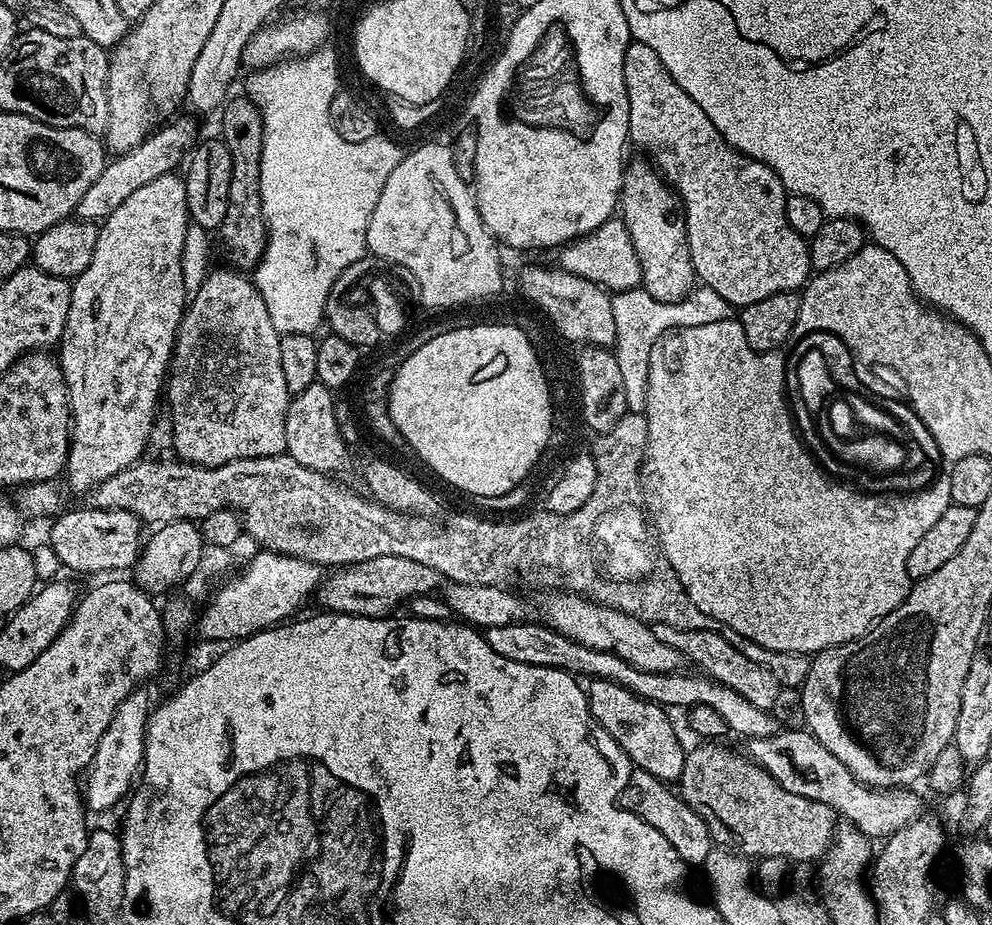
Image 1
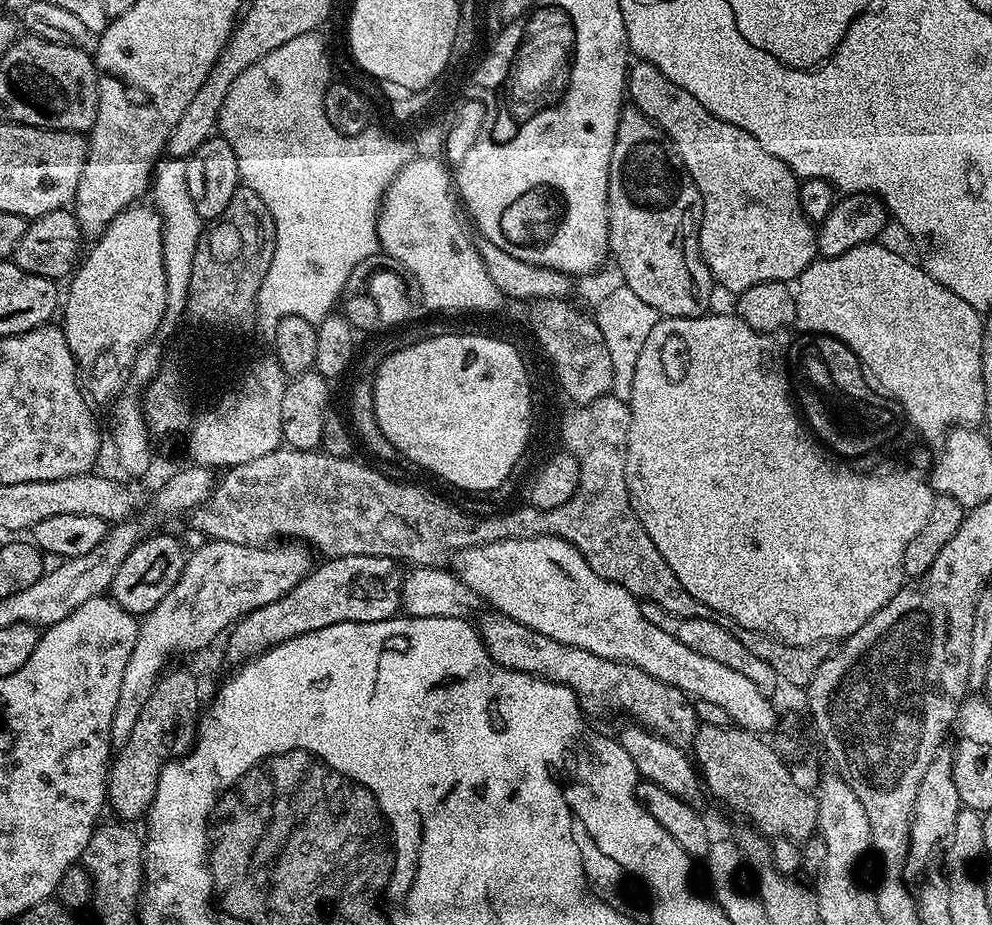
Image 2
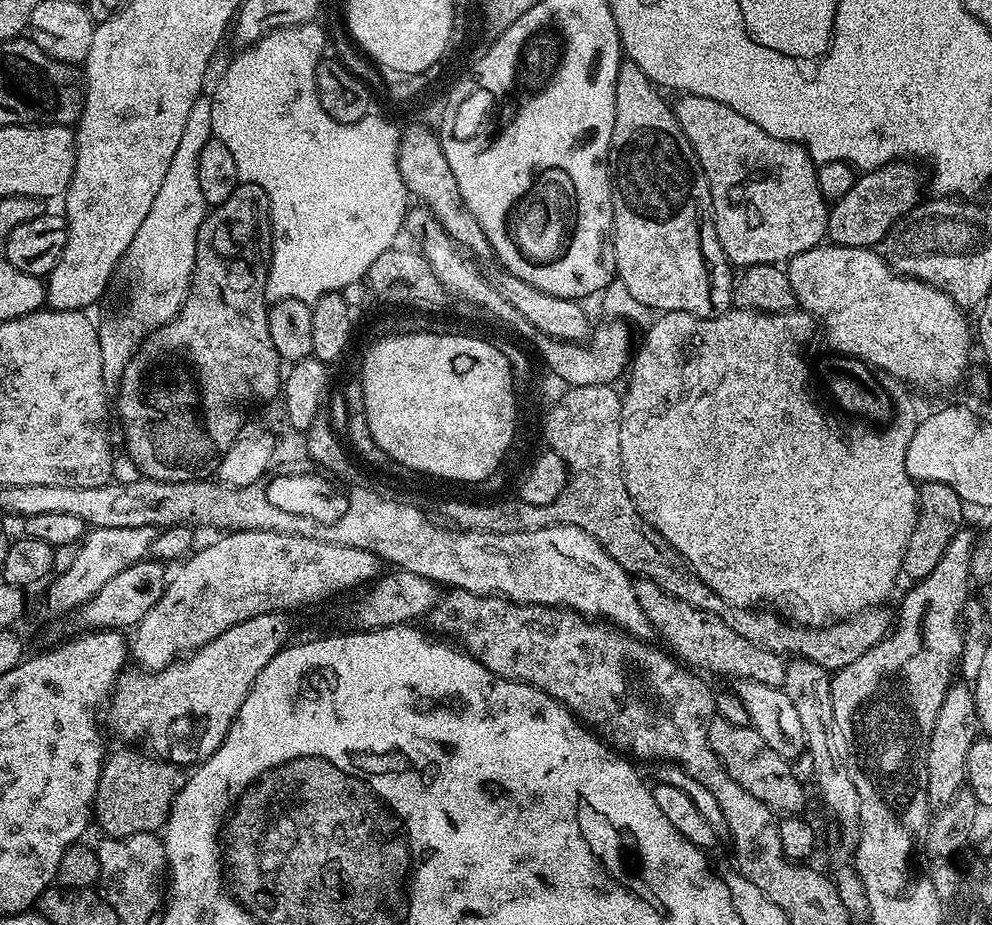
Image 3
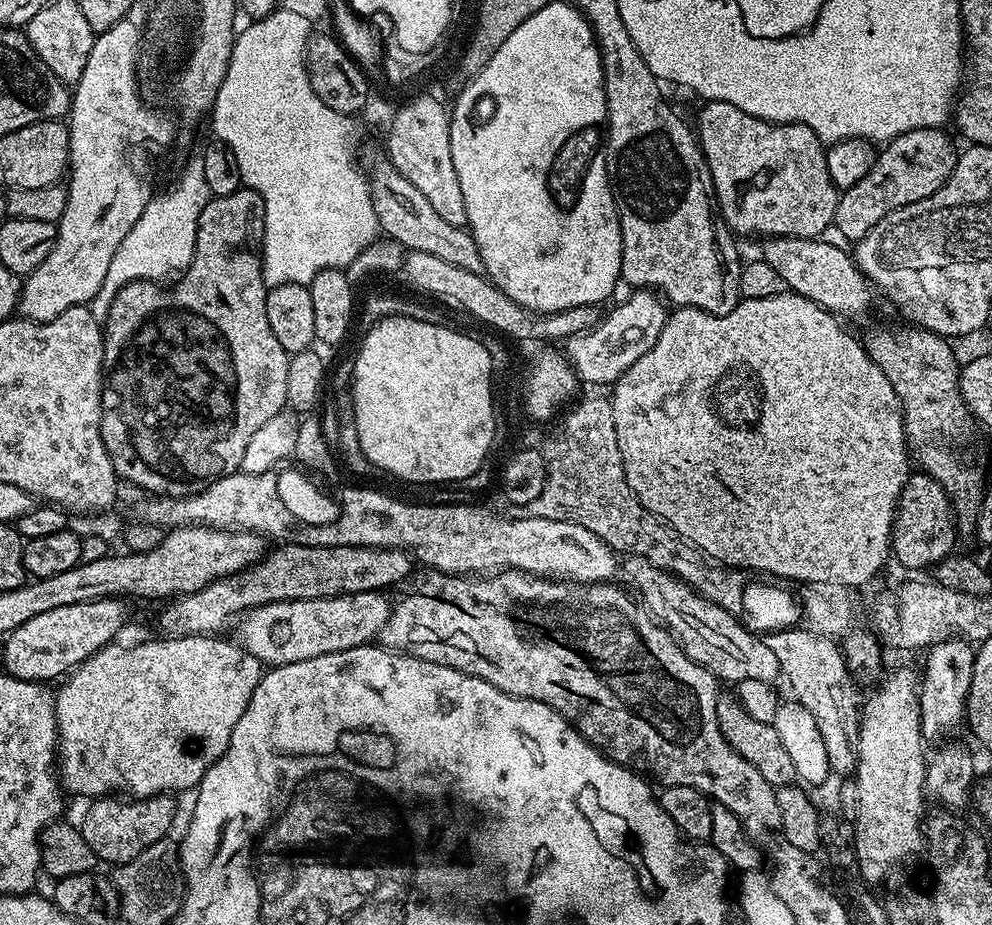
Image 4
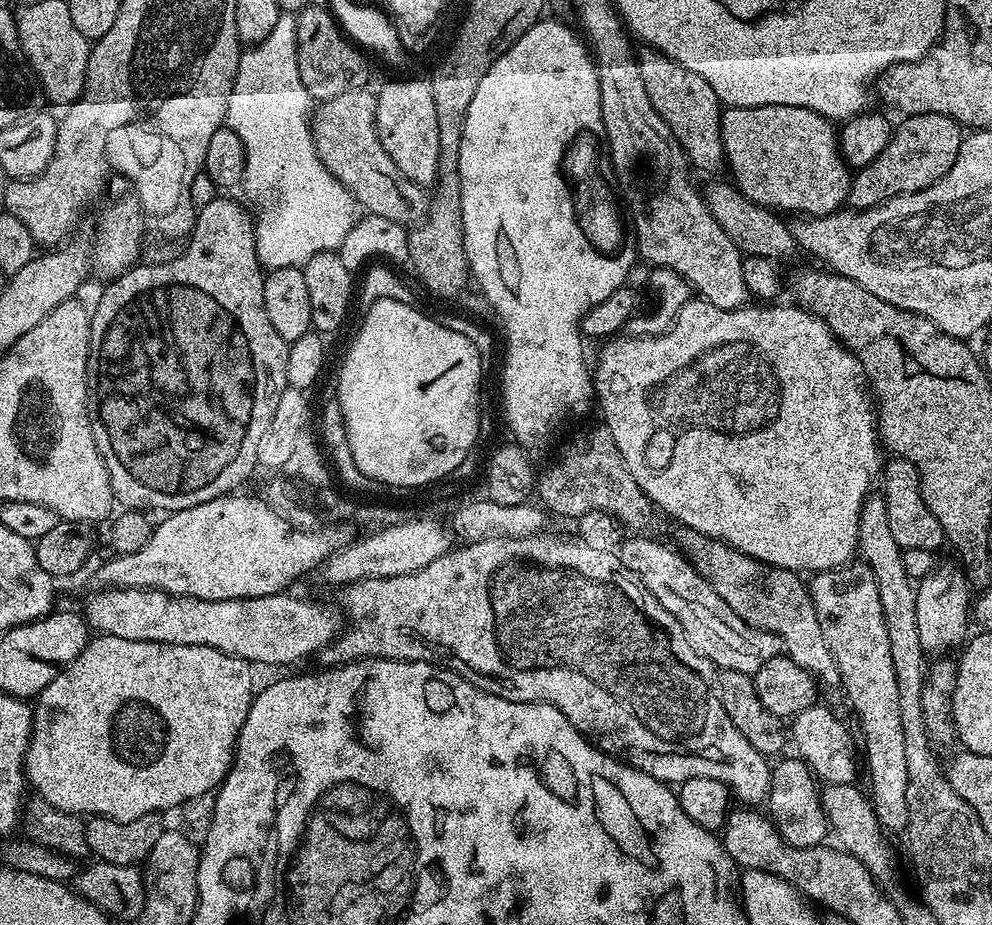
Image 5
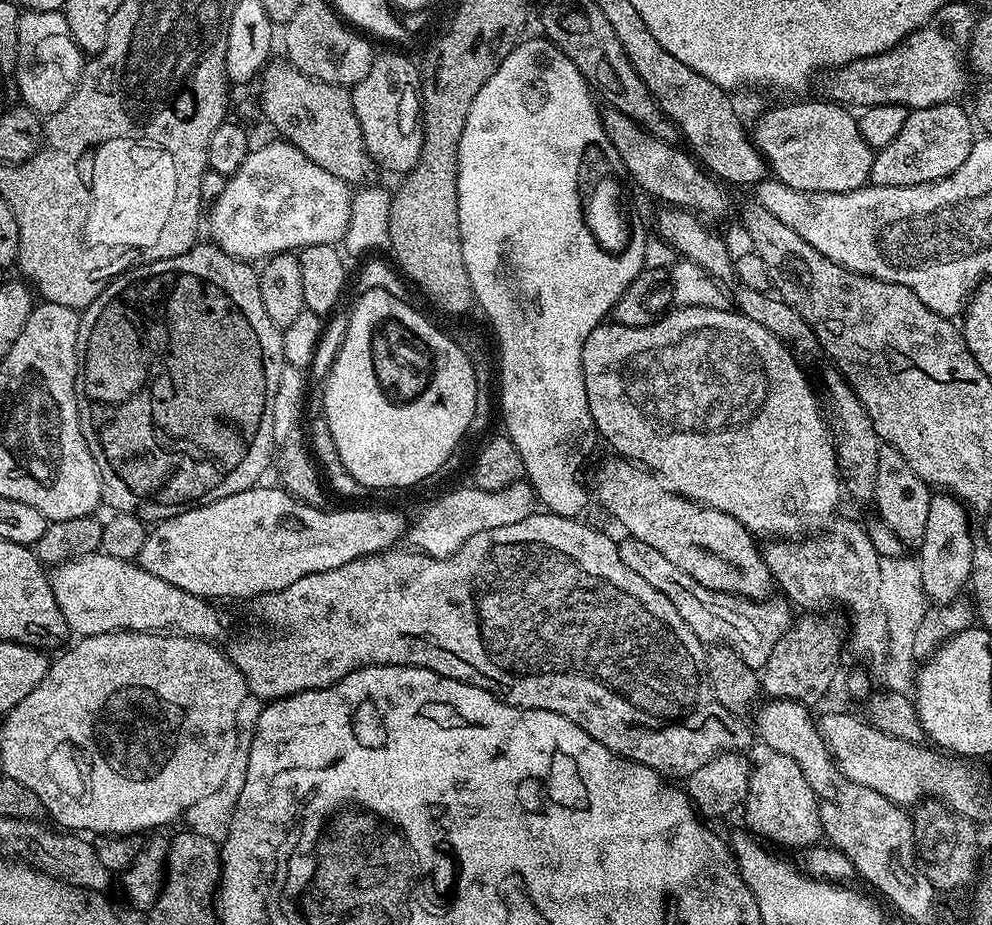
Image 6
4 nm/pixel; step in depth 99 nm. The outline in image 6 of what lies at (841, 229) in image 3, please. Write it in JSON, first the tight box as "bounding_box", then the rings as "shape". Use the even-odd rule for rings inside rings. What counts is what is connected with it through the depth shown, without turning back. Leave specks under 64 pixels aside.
{"bounding_box":[872,103,974,186],"shape":[[[959,103],[913,108],[906,126],[890,146],[879,149],[872,157],[872,184],[878,186],[914,186],[946,178],[966,162],[974,143],[974,120],[960,109]]]}

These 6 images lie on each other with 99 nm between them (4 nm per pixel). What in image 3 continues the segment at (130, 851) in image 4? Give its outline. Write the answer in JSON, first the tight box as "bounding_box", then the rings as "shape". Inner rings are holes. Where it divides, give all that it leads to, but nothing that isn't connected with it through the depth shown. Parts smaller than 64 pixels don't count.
{"bounding_box":[93,750,189,839],"shape":[[[120,750],[105,759],[102,774],[99,776],[99,789],[93,800],[93,817],[104,832],[102,834],[109,839],[124,839],[132,834],[161,831],[168,823],[169,810],[177,794],[188,780],[189,775],[185,767],[146,754],[136,750]]]}

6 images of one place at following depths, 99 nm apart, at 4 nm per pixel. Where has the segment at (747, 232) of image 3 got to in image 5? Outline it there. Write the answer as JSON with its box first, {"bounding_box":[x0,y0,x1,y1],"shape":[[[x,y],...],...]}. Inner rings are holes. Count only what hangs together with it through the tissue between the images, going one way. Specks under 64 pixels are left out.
{"bounding_box":[720,106,853,217],"shape":[[[798,106],[725,107],[720,114],[720,137],[724,147],[727,171],[732,171],[731,183],[741,194],[763,208],[780,214],[796,212],[801,217],[829,216],[845,207],[853,173],[840,157],[840,142],[833,121],[814,110]]]}

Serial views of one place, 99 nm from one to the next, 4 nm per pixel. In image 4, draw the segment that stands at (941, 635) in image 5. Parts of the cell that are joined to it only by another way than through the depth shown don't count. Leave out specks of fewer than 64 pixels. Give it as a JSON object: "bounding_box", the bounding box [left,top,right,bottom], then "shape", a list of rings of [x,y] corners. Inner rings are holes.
{"bounding_box":[920,638,976,742],"shape":[[[947,638],[937,640],[927,649],[926,655],[920,682],[920,729],[925,741],[940,742],[944,735],[965,723],[976,653],[967,639]]]}

